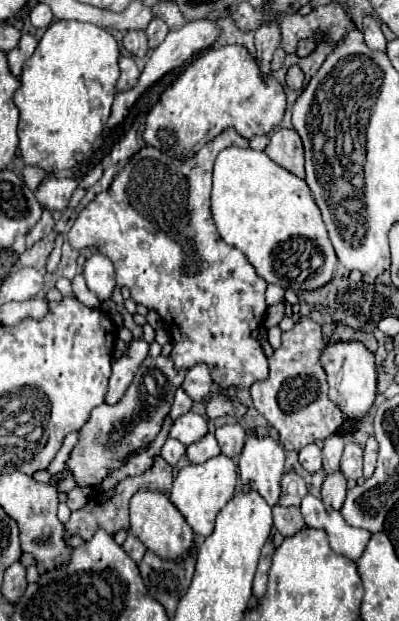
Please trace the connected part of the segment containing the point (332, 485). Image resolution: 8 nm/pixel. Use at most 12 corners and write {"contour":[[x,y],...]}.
{"contour":[[337,470],[325,478],[321,500],[341,510],[347,480]]}

